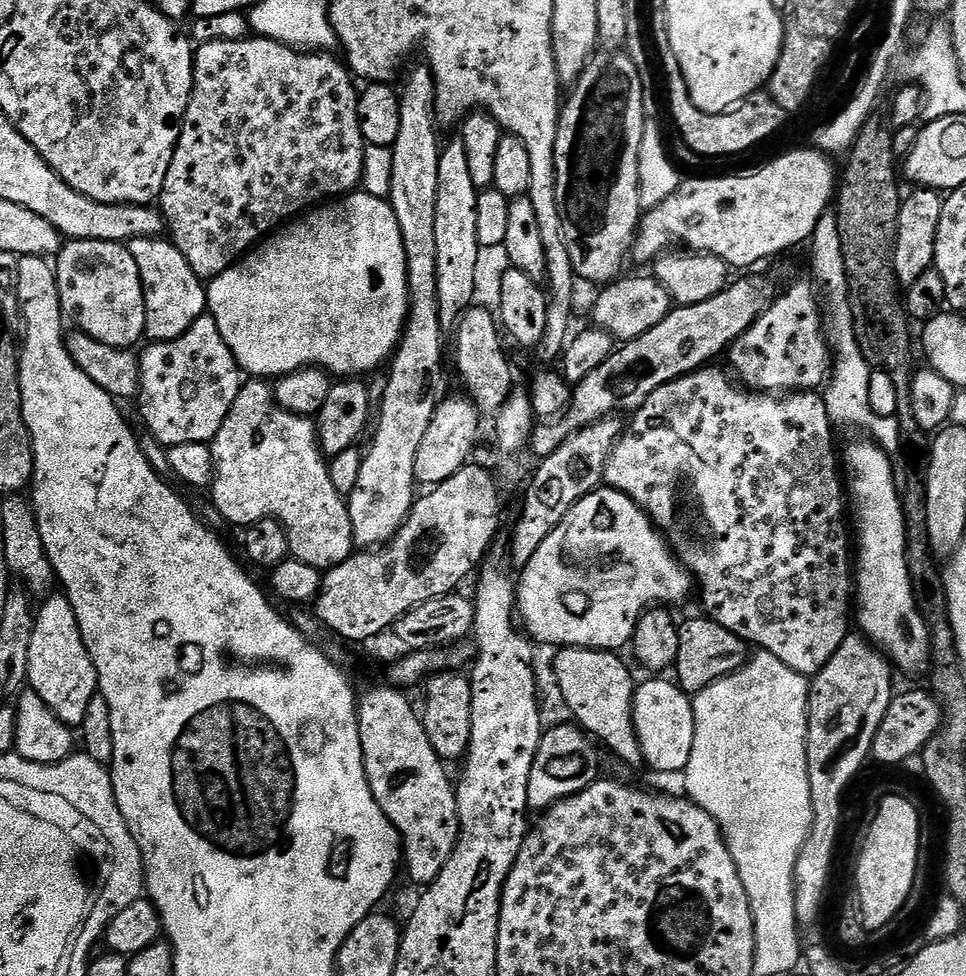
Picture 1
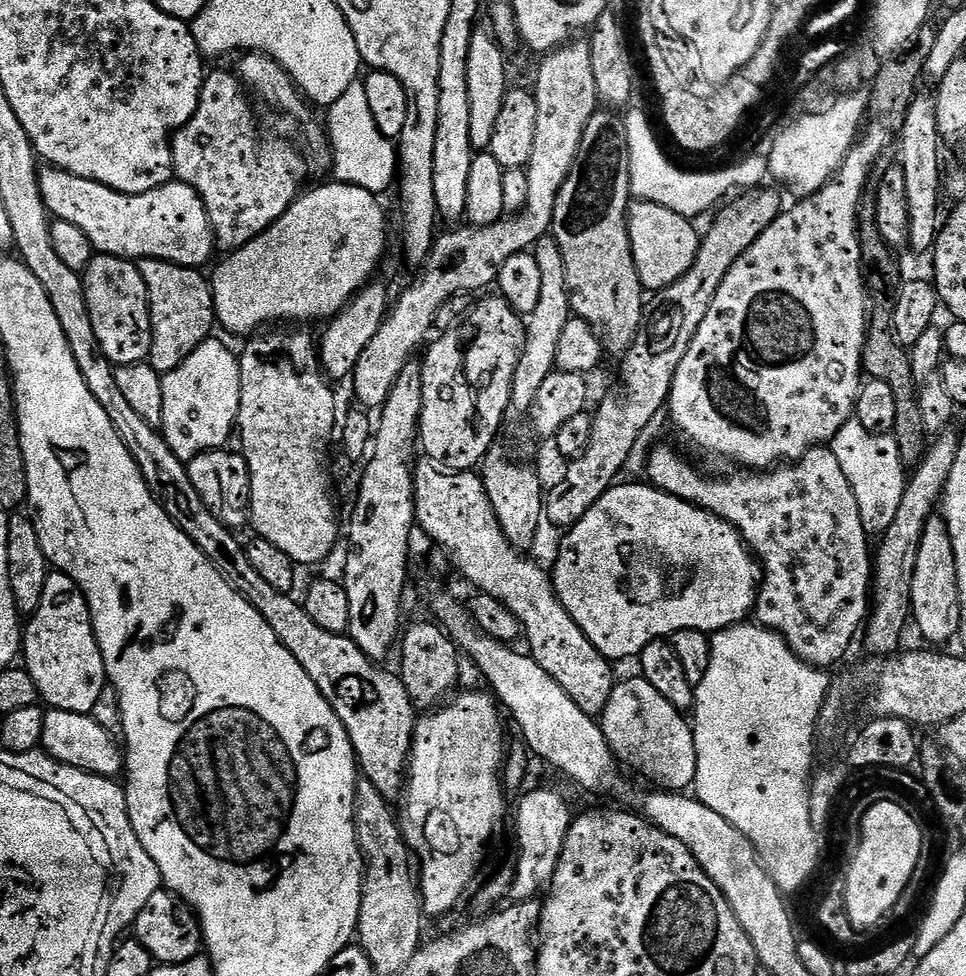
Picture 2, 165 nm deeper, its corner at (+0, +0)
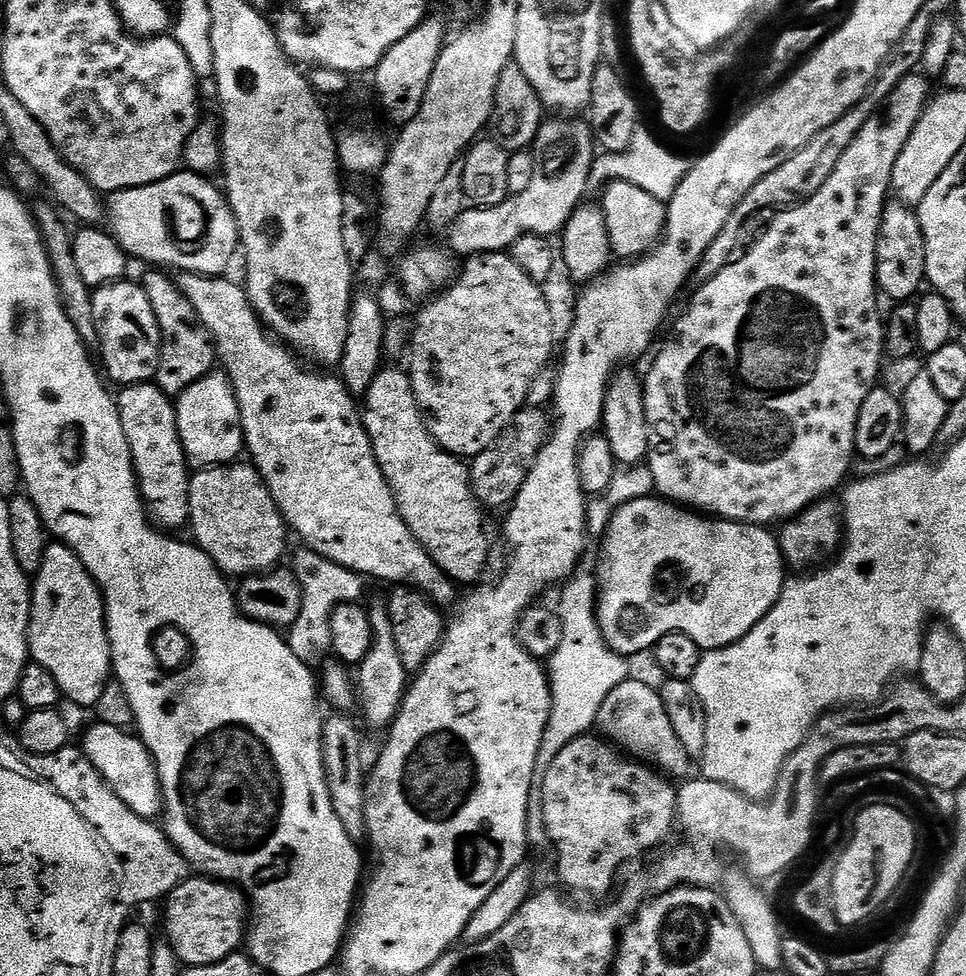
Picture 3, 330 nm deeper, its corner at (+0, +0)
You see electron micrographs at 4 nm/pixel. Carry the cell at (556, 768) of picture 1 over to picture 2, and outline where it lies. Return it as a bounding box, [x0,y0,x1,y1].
[510,788,574,902]

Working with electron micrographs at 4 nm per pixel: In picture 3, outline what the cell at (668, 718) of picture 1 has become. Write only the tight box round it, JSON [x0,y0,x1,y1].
[595,678,690,778]

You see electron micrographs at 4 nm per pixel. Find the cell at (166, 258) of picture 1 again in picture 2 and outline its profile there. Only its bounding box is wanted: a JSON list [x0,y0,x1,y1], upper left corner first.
[138,260,217,374]

